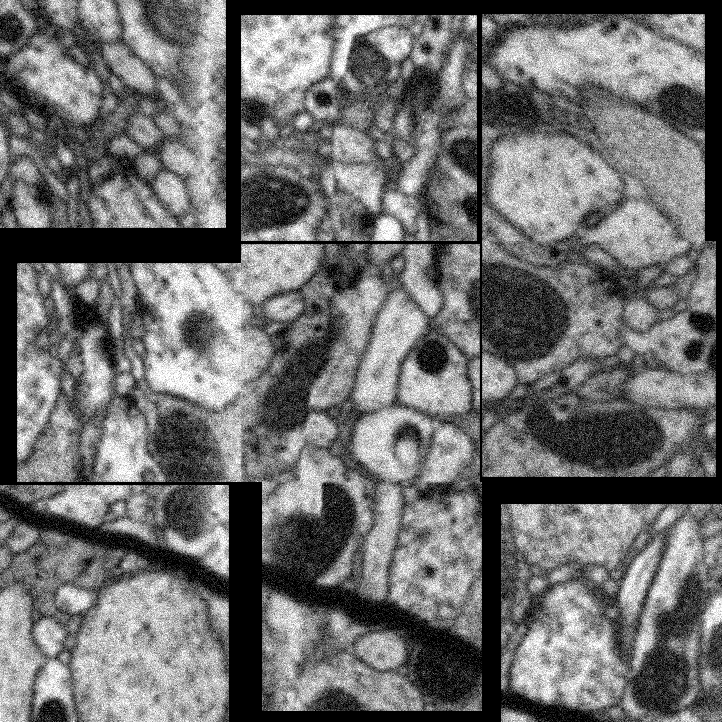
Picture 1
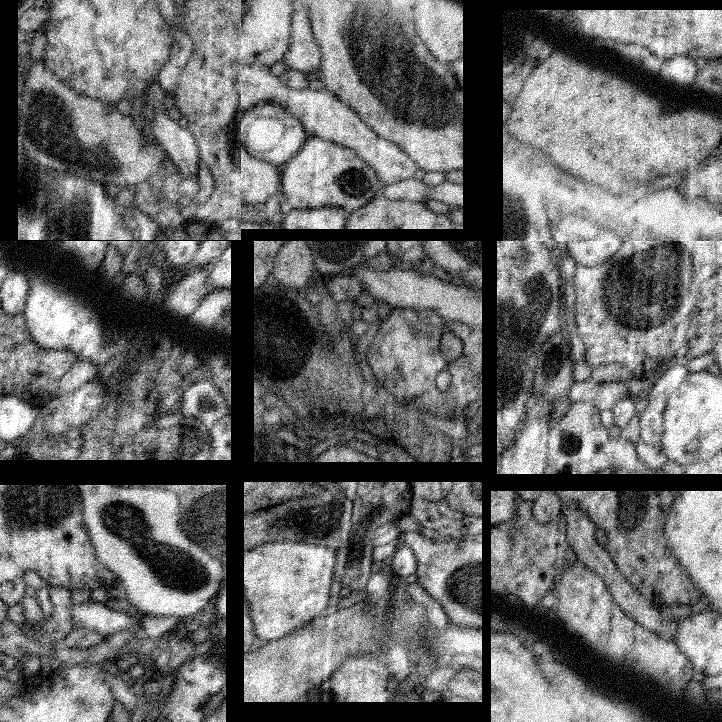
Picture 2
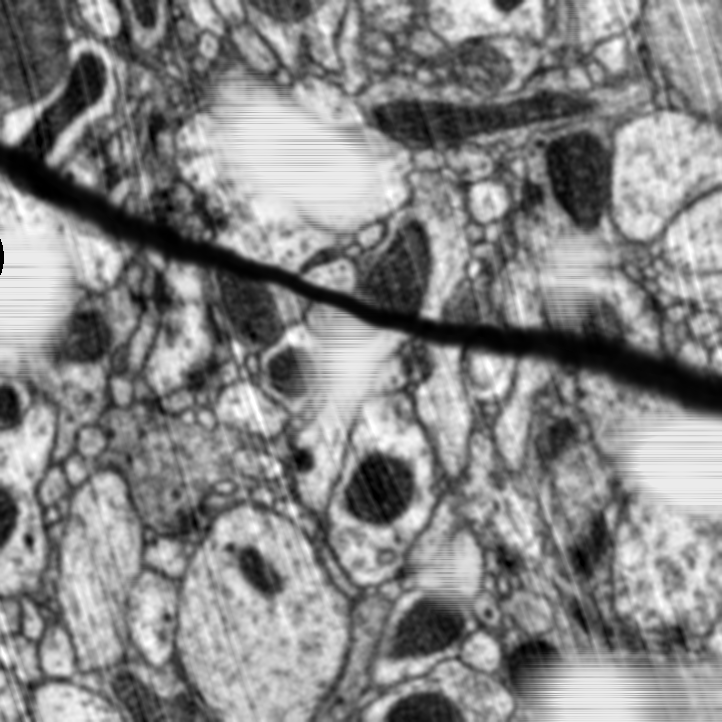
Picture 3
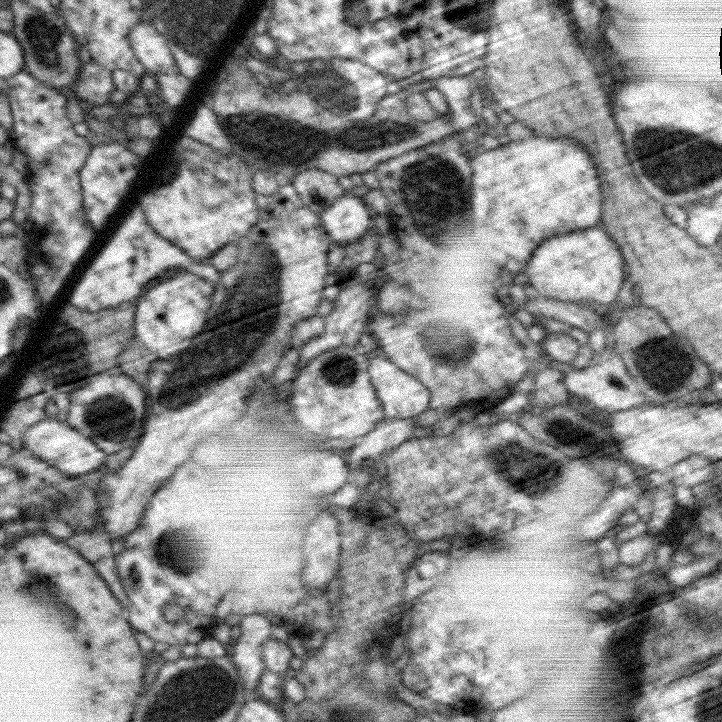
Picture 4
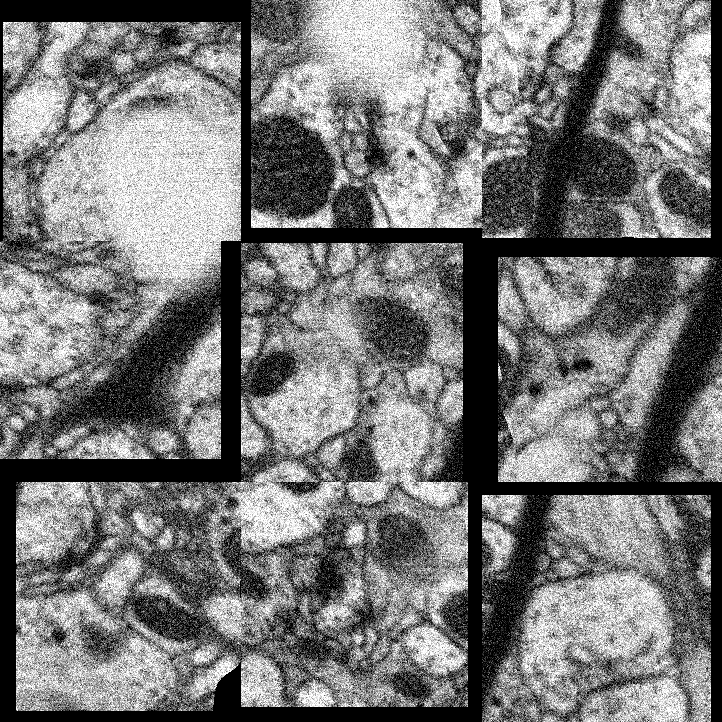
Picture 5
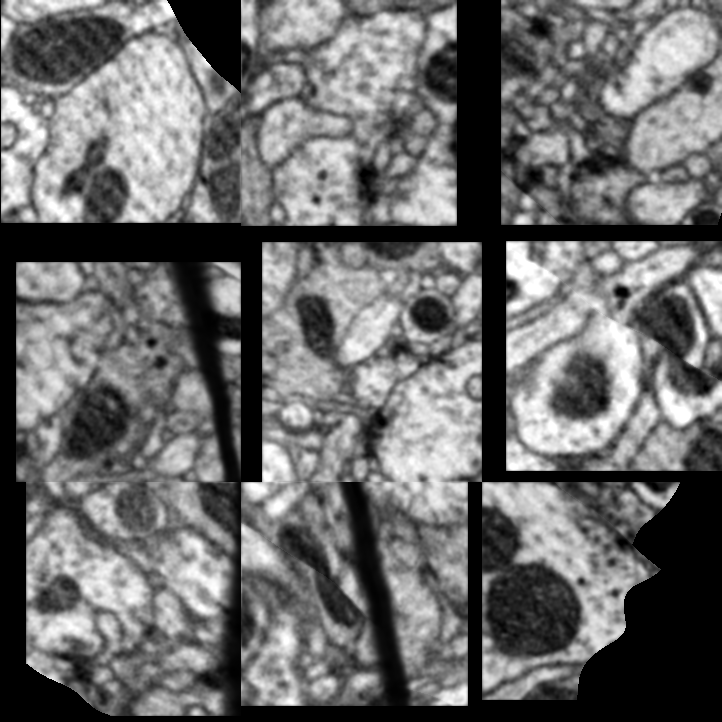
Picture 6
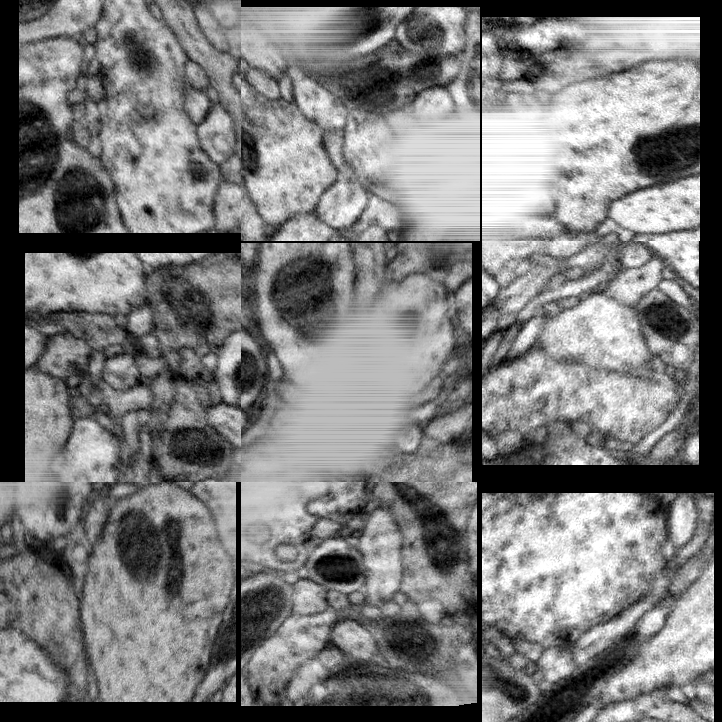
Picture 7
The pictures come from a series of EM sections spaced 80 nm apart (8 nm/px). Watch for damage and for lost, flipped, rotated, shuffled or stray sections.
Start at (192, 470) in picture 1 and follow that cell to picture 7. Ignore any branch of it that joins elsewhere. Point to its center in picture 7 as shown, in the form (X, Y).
(193, 306)

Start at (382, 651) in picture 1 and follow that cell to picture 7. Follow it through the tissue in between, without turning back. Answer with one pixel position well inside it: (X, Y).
(357, 644)

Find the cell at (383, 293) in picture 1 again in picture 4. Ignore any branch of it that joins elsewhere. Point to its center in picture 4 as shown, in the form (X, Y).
(278, 281)

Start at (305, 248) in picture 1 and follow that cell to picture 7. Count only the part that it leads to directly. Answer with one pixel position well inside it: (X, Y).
(285, 161)

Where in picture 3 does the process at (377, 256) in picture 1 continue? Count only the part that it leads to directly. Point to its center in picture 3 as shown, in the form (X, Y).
(489, 200)

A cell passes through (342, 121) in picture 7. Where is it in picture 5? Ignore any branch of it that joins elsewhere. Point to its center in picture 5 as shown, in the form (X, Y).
(338, 315)

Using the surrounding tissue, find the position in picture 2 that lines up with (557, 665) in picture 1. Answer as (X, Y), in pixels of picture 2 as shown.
(92, 16)

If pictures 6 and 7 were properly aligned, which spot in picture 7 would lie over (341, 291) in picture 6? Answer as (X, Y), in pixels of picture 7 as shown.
(431, 568)

